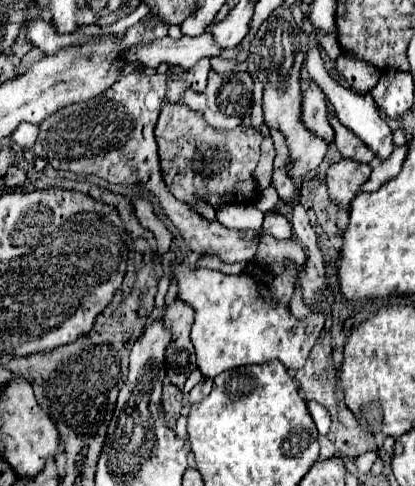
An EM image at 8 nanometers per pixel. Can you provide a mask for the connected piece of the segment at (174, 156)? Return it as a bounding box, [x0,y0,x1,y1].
[155,102,263,208]

